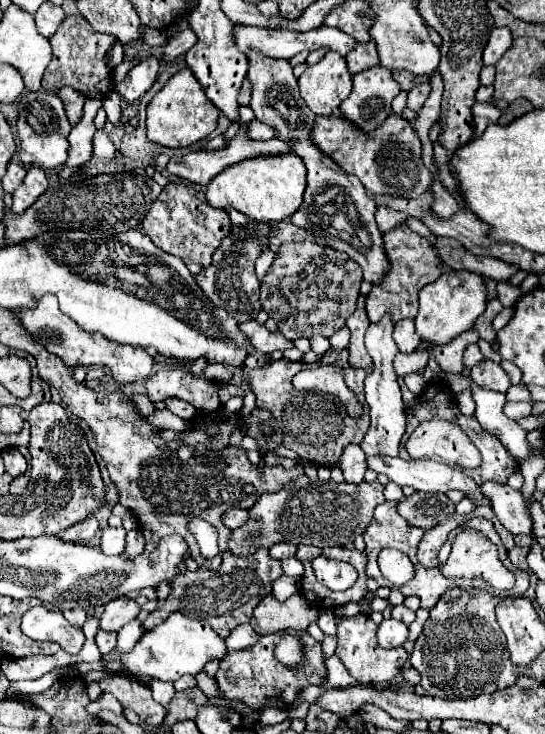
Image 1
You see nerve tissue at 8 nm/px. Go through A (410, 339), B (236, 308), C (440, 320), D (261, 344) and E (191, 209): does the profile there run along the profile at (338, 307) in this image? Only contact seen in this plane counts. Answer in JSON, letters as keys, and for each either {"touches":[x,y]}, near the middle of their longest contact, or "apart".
{"A":"apart","B":{"touches":[259,296]},"C":"apart","D":{"touches":[285,336]},"E":"apart"}

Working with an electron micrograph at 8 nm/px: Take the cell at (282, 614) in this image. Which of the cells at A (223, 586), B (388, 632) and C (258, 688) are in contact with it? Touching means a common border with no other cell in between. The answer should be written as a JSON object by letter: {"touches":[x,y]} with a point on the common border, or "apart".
{"A":{"touches":[256,606]},"B":"apart","C":{"touches":[270,633]}}

